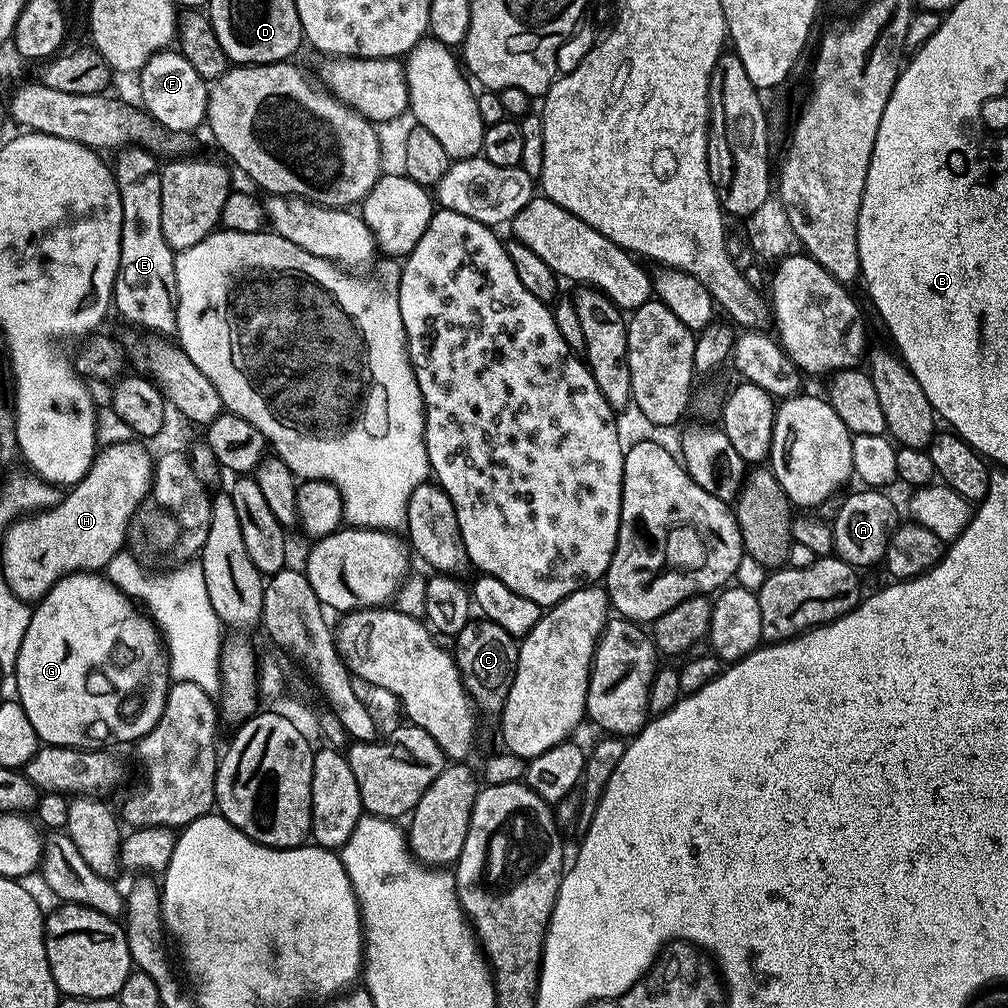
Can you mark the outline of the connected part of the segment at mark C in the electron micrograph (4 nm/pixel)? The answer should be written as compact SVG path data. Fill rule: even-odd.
M474 618L455 636L454 643L453 659L471 701L488 712L499 713L511 688L517 666L517 641L497 623Z

